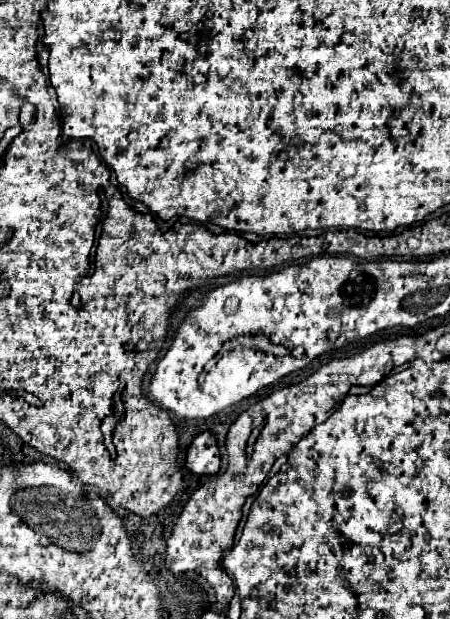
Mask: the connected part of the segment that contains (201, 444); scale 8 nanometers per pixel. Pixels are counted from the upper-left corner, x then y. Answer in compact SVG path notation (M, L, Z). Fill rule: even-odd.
M205 431L193 439L185 453L185 467L195 475L213 475L219 471L219 451L215 437Z

